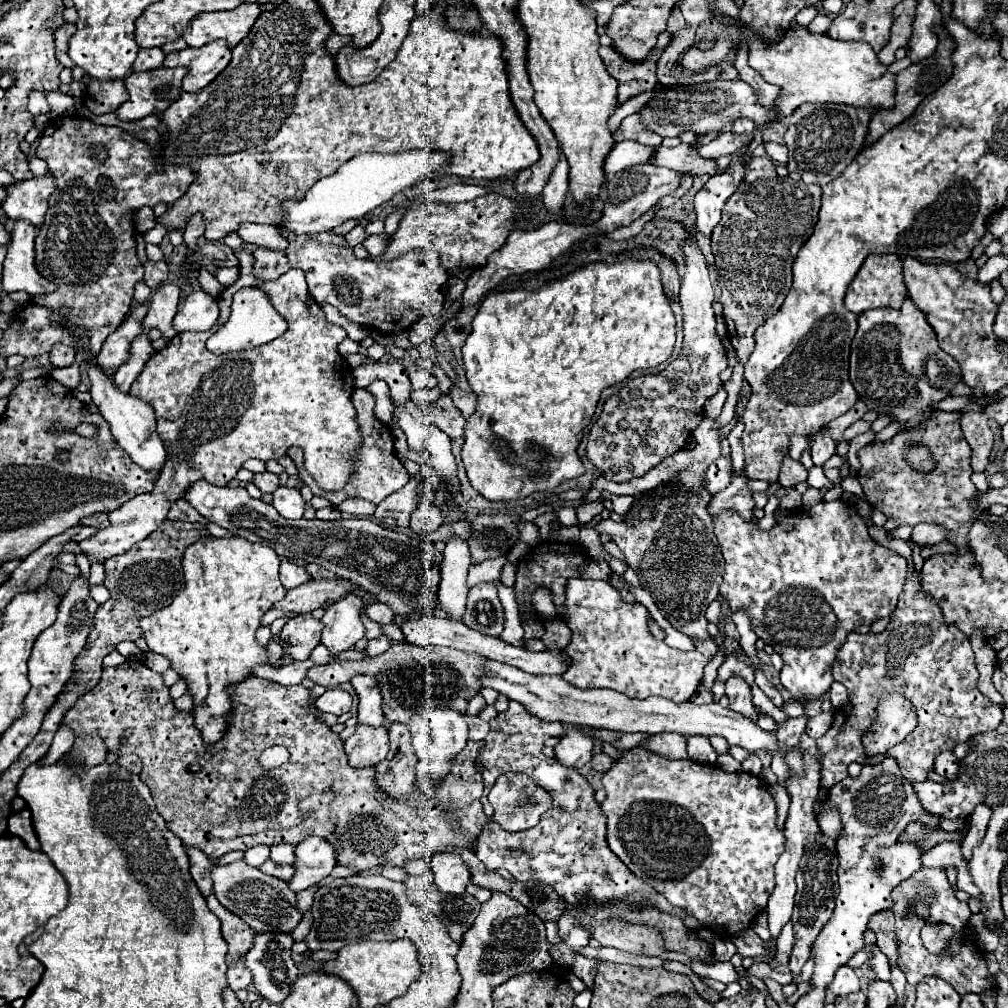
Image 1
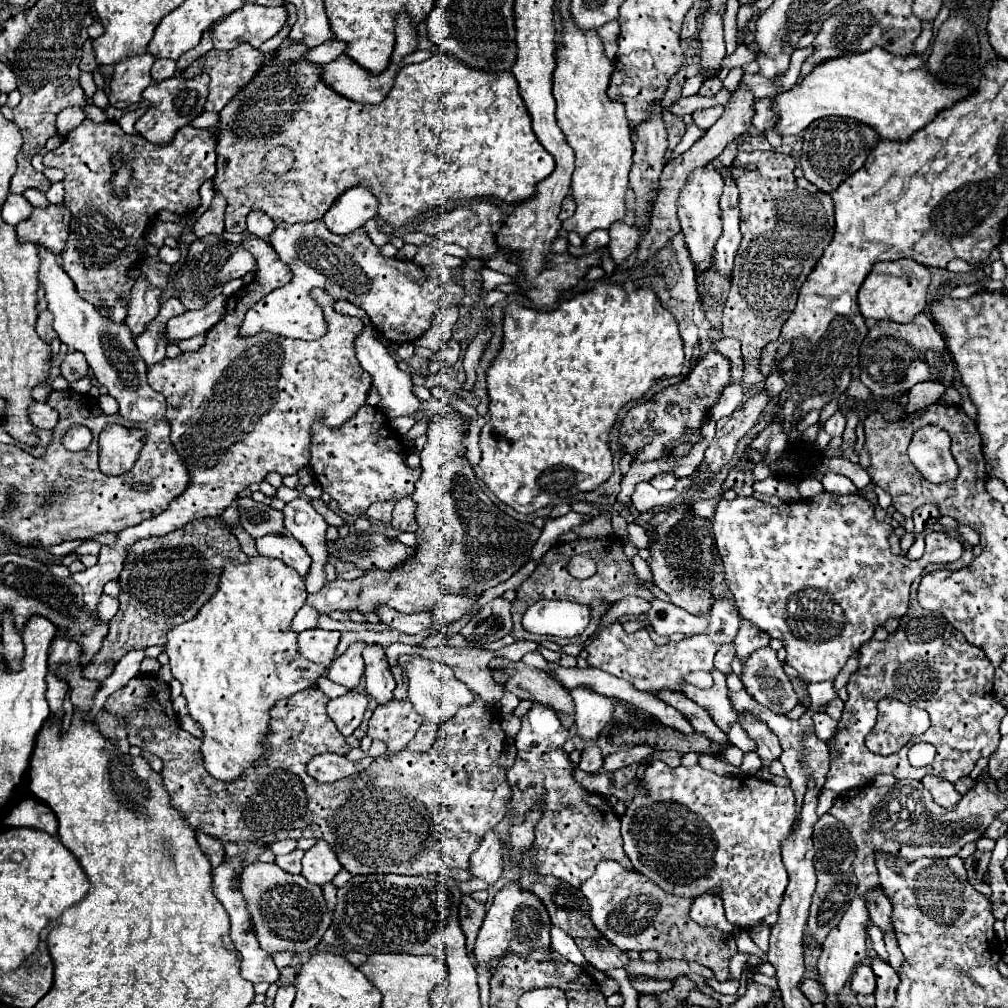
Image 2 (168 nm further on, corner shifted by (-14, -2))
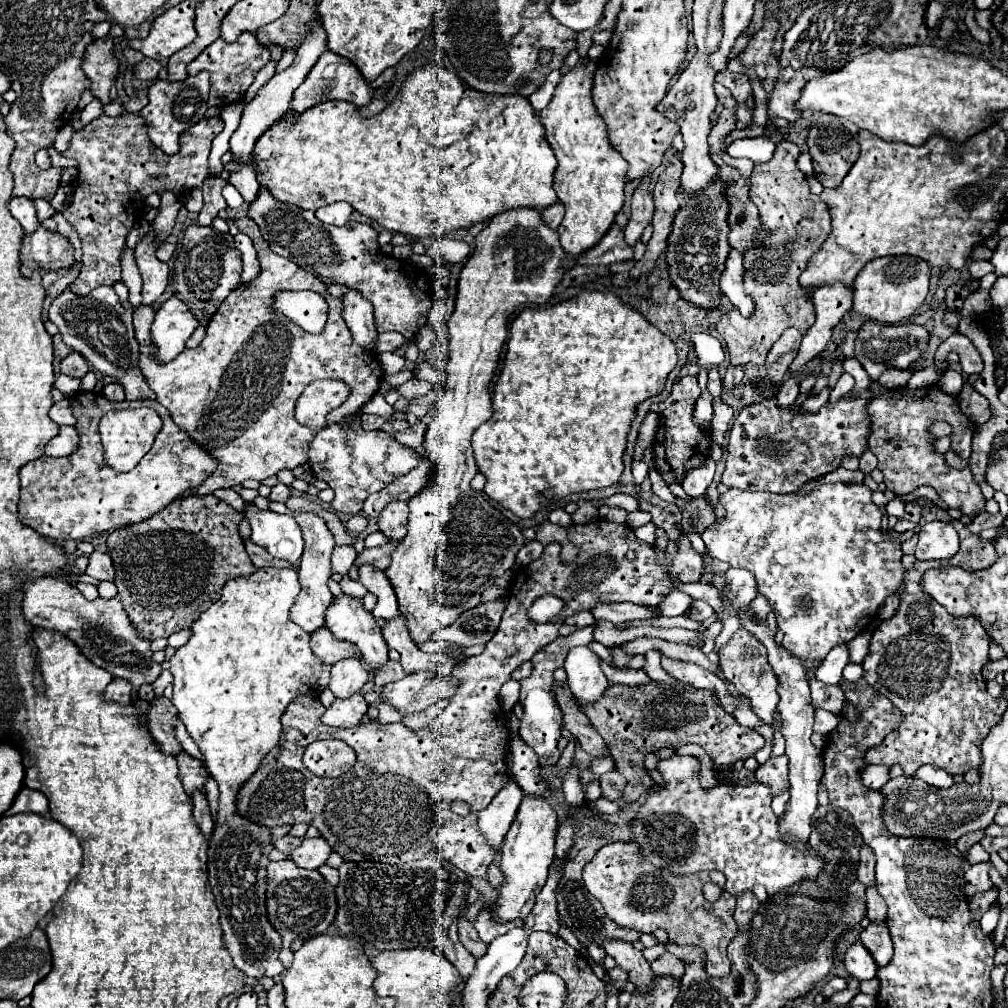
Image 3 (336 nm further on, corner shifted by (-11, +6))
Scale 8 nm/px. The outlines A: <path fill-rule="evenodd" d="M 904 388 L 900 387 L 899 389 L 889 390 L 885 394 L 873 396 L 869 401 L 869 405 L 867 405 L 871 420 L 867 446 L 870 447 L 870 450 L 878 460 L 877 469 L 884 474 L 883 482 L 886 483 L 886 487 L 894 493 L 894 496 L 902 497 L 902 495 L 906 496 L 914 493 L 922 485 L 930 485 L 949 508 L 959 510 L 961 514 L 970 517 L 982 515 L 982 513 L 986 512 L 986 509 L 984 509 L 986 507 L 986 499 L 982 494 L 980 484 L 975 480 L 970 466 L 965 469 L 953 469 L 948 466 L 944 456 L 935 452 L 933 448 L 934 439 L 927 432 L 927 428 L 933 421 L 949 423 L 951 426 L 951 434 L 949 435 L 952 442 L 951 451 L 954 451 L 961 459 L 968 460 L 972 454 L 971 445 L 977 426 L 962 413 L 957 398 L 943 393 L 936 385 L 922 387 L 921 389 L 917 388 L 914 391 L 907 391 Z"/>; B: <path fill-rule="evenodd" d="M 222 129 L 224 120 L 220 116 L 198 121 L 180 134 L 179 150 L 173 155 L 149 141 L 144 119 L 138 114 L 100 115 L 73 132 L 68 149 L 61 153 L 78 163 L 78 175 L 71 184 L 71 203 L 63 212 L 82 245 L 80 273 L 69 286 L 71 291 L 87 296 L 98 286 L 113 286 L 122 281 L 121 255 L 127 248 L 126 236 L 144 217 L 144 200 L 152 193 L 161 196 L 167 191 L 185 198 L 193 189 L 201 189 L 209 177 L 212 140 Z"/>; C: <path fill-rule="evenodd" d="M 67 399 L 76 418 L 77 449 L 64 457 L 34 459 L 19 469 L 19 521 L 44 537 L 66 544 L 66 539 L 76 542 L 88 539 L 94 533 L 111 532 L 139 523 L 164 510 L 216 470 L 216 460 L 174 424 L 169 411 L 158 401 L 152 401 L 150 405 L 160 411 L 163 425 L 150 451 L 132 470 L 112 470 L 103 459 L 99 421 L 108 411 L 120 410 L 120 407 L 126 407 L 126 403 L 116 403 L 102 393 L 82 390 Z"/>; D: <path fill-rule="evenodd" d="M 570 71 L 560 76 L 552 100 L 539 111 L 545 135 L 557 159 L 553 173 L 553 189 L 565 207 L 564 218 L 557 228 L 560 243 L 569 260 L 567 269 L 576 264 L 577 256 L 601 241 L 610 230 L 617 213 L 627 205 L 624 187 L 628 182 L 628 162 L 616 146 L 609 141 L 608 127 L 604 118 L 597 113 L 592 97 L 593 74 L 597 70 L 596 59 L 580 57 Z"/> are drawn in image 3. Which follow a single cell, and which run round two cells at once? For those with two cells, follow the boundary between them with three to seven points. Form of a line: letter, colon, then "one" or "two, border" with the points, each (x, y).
A: one
B: one
C: one
D: one

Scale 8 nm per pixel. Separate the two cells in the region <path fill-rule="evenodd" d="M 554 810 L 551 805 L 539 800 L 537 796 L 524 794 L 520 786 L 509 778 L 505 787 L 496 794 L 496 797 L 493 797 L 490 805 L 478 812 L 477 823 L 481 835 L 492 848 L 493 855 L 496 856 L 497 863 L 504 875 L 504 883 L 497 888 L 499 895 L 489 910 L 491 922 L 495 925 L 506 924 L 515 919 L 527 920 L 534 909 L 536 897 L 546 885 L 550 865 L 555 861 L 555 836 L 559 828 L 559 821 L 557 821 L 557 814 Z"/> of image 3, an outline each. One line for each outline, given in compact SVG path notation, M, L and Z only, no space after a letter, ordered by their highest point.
M509 778L507 784L493 797L488 807L477 814L477 823L481 835L492 848L493 855L498 858L500 846L504 842L504 836L510 830L524 792L513 779Z
M525 794L524 798L522 798L514 823L512 823L510 830L504 836L504 842L500 846L500 852L497 858L497 863L504 875L504 883L497 888L499 895L489 910L491 922L495 923L495 925L500 925L501 923L506 924L515 919L527 920L530 912L534 909L536 897L540 893L540 890L544 888L544 885L546 885L550 865L555 861L555 836L559 828L559 821L557 821L557 814L554 810L551 805L539 800L535 795Z

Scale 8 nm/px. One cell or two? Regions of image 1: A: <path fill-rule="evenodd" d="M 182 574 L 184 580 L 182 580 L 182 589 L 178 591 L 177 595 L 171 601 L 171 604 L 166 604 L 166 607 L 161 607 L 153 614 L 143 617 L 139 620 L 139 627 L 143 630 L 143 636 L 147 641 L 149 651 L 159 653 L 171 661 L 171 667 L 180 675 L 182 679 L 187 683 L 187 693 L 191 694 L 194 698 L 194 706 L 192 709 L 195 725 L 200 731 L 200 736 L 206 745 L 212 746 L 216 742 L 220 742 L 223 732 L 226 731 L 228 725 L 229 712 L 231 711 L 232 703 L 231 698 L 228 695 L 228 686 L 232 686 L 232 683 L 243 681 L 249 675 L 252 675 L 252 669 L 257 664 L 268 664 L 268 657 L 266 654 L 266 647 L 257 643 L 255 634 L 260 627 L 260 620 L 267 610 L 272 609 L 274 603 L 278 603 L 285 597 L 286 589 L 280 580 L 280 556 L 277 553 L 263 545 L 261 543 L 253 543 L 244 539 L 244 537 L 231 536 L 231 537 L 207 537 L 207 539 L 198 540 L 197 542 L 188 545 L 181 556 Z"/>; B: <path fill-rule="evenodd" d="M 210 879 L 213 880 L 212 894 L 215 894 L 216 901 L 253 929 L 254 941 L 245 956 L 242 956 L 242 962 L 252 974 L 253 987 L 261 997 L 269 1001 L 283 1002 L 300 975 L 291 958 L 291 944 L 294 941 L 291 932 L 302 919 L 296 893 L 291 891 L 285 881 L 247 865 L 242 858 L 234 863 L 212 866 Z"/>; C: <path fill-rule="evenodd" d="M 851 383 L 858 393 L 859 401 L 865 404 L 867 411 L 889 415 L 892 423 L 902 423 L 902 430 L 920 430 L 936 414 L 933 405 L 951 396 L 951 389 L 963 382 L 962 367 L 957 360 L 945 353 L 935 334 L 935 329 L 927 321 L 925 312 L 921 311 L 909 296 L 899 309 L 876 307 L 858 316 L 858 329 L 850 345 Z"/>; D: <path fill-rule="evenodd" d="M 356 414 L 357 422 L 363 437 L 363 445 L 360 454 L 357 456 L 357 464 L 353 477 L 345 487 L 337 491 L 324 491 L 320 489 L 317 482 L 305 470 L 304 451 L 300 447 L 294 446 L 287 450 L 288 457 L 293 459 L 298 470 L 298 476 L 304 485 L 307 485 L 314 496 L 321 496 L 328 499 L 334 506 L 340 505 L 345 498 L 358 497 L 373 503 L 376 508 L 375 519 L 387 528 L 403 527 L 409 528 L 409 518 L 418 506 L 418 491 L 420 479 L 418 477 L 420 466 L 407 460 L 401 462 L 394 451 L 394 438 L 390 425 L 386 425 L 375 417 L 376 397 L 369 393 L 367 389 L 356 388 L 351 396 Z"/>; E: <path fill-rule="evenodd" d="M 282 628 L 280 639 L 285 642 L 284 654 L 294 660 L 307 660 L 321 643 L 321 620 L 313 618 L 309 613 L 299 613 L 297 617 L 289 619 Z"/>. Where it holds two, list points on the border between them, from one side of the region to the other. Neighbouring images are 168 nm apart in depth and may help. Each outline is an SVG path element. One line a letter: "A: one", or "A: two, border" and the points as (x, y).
A: one
B: two, border (254, 932), (266, 930), (290, 932)
C: one
D: two, border (404, 462), (404, 468), (409, 474), (407, 482), (375, 505)
E: one

